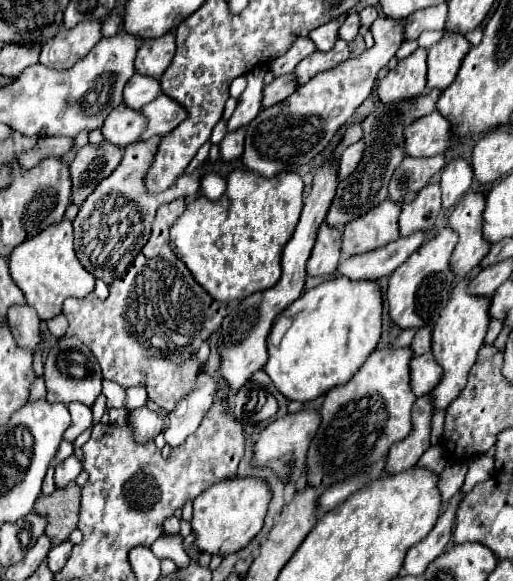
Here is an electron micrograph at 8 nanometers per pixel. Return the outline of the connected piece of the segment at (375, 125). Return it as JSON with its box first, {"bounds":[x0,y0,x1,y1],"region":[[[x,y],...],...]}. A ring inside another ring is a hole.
{"bounds":[326,90,438,226],"region":[[[428,90],[426,94],[420,94],[418,98],[408,98],[392,104],[378,104],[370,116],[362,122],[362,142],[366,144],[366,150],[362,154],[362,162],[350,174],[350,178],[338,182],[338,190],[334,196],[334,202],[328,210],[326,222],[330,226],[344,226],[346,222],[366,214],[376,204],[388,198],[388,182],[392,178],[392,172],[398,168],[398,164],[404,158],[404,130],[412,122],[416,122],[422,116],[428,116],[436,110],[438,90]]]}

